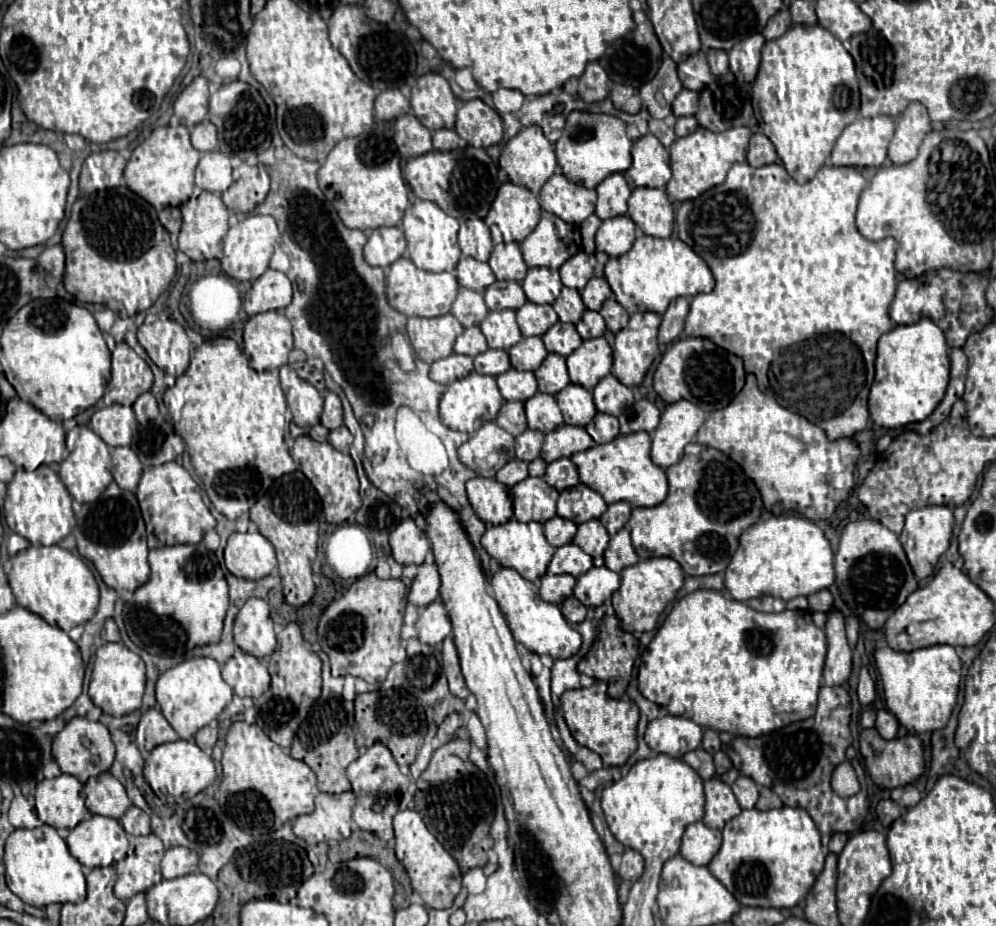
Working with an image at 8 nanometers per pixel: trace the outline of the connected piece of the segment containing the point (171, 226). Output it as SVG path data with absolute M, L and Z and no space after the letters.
M166 207L158 215L158 219L160 219L160 223L172 233L172 235L176 235L178 231L180 231L182 225L182 215L181 211L178 207Z

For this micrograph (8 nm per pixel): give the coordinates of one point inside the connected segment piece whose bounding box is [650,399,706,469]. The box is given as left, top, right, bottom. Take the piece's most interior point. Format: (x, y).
(679, 424)

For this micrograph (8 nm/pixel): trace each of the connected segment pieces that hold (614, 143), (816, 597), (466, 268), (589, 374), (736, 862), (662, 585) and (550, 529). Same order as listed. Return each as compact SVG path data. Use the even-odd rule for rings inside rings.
M572 111L562 129L562 137L554 147L562 173L576 185L584 187L596 187L604 177L612 173L624 173L632 165L632 141L626 135L626 123L614 115Z
M822 589L822 591L812 593L812 595L808 597L808 603L810 603L810 609L812 609L812 611L824 611L824 613L826 613L826 611L832 607L834 599L832 599L832 595L830 595L828 589Z
M462 257L458 261L456 277L458 277L460 287L466 287L466 289L472 289L478 293L484 293L484 289L496 281L490 265L476 261L472 257Z
M604 337L586 339L566 357L570 381L592 391L594 385L612 369L612 347Z
M800 807L742 811L726 823L722 837L722 847L708 869L740 905L790 909L804 899L824 867L820 831Z
M670 557L642 559L636 565L622 569L620 577L622 577L622 585L612 595L612 605L614 605L616 617L620 619L622 629L626 629L628 633L652 631L656 627L656 623L658 623L660 613L676 597L676 591L684 583L682 567Z
M552 517L550 521L544 523L544 535L548 539L548 543L552 547L560 547L560 545L566 545L574 539L576 535L576 523L572 521L566 521L562 517Z

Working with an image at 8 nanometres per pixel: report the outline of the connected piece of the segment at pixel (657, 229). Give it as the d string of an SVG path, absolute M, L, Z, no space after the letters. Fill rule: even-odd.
M638 187L628 201L628 217L636 227L652 237L670 237L674 227L674 207L662 187Z

